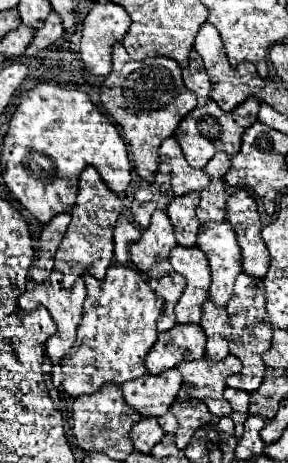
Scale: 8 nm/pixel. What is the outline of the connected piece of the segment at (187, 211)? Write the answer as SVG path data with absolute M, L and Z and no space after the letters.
M199 193L189 195L173 195L167 207L167 215L173 219L177 243L183 247L193 247L197 241L197 231L201 227L195 217L195 207L199 203Z

